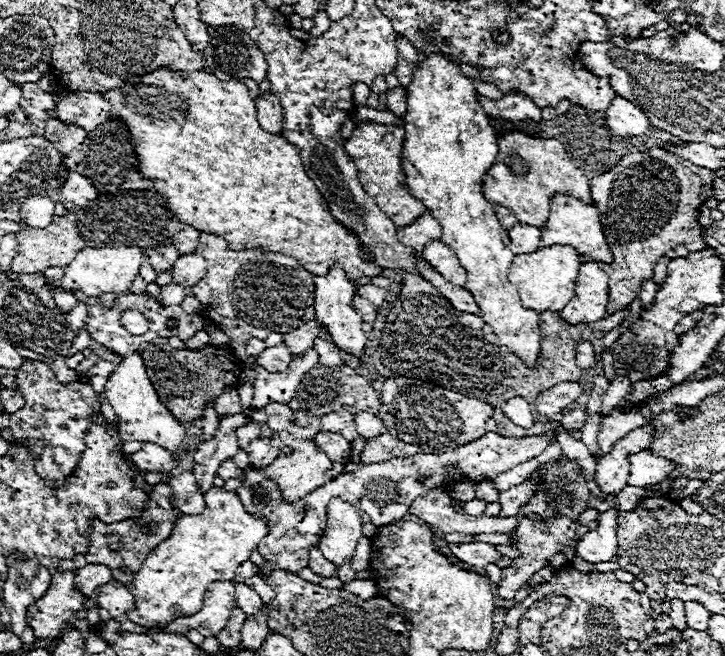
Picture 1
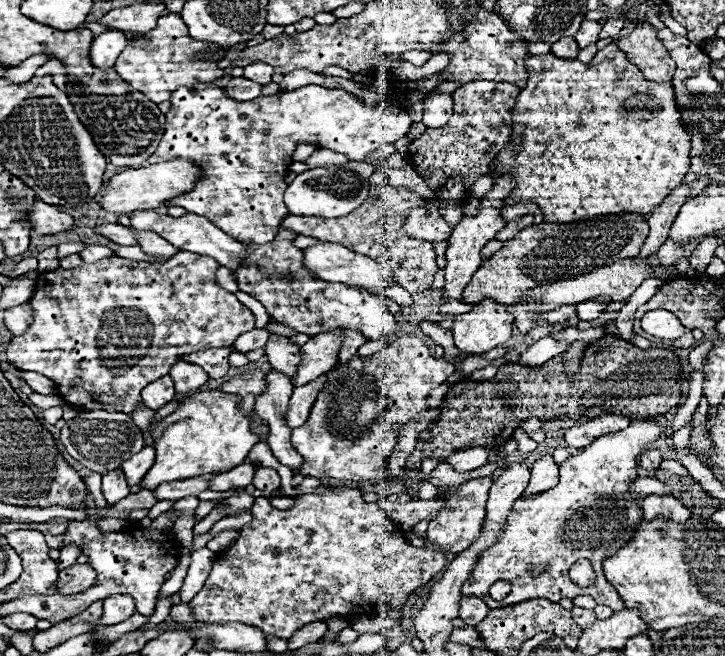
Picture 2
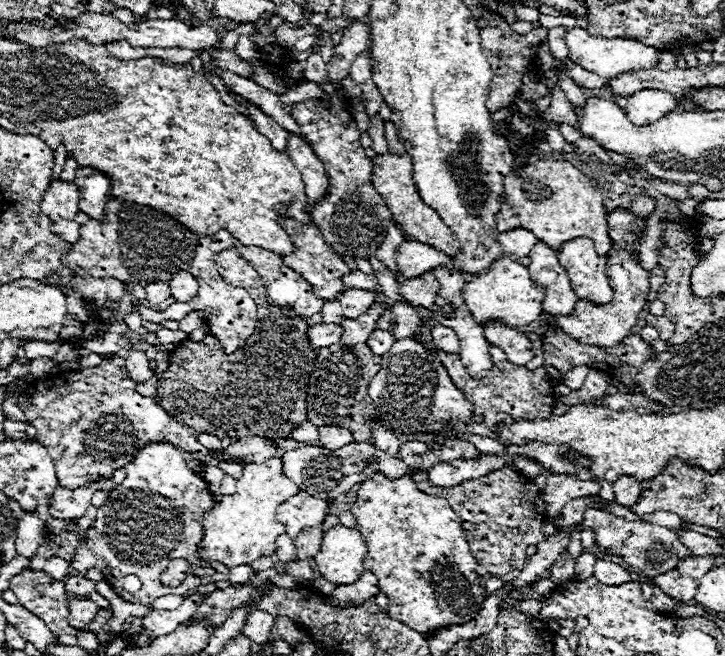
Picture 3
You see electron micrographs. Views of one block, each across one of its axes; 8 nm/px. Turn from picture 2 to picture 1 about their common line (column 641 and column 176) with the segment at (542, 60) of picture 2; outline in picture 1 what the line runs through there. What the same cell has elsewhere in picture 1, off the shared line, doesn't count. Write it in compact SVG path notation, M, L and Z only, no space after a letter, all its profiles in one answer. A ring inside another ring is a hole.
M158 68L146 76L126 80L118 90L102 92L102 98L112 104L110 118L120 120L128 128L130 138L134 138L142 178L154 182L154 190L166 198L168 208L182 222L196 230L218 234L234 250L262 248L292 256L314 276L324 276L334 262L344 268L350 280L382 274L380 268L362 258L366 252L362 252L356 236L348 234L330 216L328 204L304 172L296 146L260 128L254 100L244 82L220 80L204 70L178 74L170 68Z

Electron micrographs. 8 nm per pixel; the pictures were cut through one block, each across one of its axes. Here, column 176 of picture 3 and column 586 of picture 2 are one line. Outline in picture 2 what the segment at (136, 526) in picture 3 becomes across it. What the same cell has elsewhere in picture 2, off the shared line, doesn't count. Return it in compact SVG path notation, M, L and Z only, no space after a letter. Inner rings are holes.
M630 422L626 430L596 438L580 454L564 462L560 466L560 482L556 488L546 490L544 494L520 496L514 502L512 514L508 516L508 522L496 542L480 554L480 560L476 560L470 578L460 590L462 596L476 594L476 598L482 598L490 608L496 608L510 606L512 602L524 602L528 598L548 598L550 602L558 602L560 598L588 594L598 604L610 606L614 612L624 610L622 598L604 578L602 560L618 552L642 520L642 508L630 496L628 486L638 476L638 454L658 436L660 428L654 422ZM580 558L588 558L596 570L596 582L588 588L578 588L568 578L570 566ZM544 562L548 562L550 568L540 578L532 578L528 568ZM496 580L512 580L512 592L500 602L488 596L488 588Z

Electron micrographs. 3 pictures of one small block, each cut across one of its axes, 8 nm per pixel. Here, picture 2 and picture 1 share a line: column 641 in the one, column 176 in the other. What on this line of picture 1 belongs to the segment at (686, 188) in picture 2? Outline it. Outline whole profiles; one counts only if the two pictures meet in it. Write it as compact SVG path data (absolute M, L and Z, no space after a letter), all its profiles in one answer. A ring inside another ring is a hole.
M162 246L162 248L156 248L156 250L152 250L152 252L148 254L148 262L150 262L150 266L152 266L158 274L170 272L172 266L174 266L174 262L176 262L176 258L178 258L178 252L176 252L174 246L166 246L166 248ZM156 260L162 260L162 262L156 262Z

